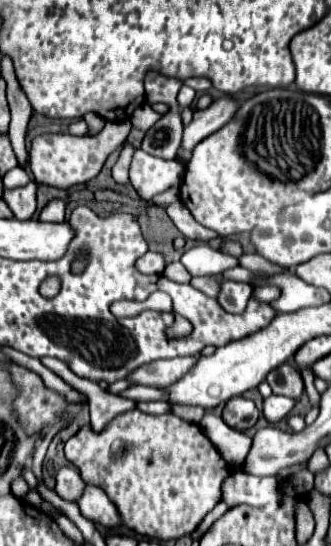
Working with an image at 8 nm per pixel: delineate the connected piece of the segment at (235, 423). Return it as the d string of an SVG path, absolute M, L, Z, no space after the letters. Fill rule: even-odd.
M232 397L222 411L224 423L236 431L246 431L246 429L254 427L254 423L258 421L258 415L260 413L258 413L256 405L244 397Z

